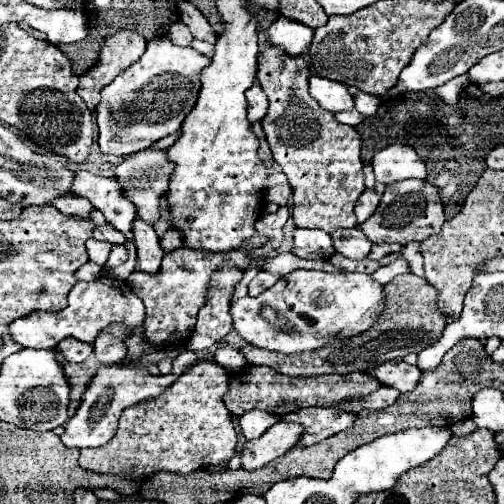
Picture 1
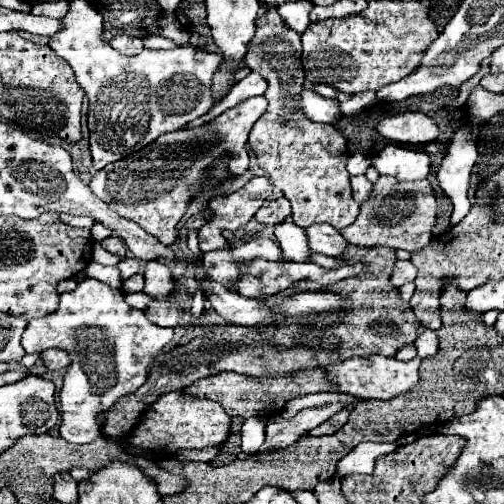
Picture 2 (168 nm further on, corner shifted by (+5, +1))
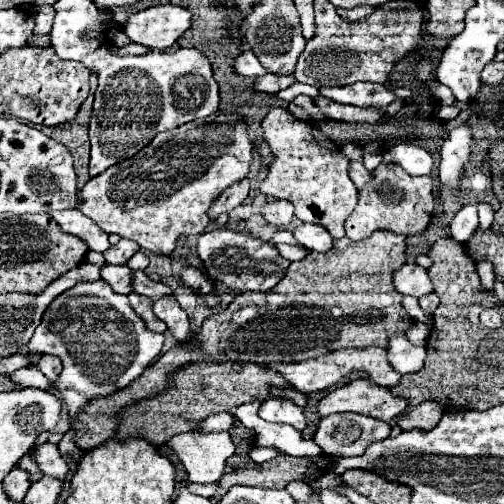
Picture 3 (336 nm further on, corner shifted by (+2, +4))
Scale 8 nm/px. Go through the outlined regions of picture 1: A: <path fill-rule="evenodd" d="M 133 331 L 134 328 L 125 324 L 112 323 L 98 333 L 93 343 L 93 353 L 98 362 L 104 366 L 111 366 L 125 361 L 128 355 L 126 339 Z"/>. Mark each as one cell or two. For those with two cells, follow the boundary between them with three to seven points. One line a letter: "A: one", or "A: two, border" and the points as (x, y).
A: one

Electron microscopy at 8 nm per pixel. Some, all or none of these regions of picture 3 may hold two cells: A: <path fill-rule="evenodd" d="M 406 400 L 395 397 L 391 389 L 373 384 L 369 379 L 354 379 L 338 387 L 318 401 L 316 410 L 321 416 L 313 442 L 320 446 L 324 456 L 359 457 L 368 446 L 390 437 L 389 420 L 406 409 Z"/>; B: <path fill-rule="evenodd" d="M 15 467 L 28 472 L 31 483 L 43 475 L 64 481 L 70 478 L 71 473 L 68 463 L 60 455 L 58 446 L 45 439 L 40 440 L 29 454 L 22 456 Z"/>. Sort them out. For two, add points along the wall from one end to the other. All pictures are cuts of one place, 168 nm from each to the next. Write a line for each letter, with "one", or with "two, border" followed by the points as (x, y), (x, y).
A: two, border (321, 418), (330, 413), (353, 411), (382, 419), (388, 423)
B: two, border (34, 448), (34, 459), (43, 474)

